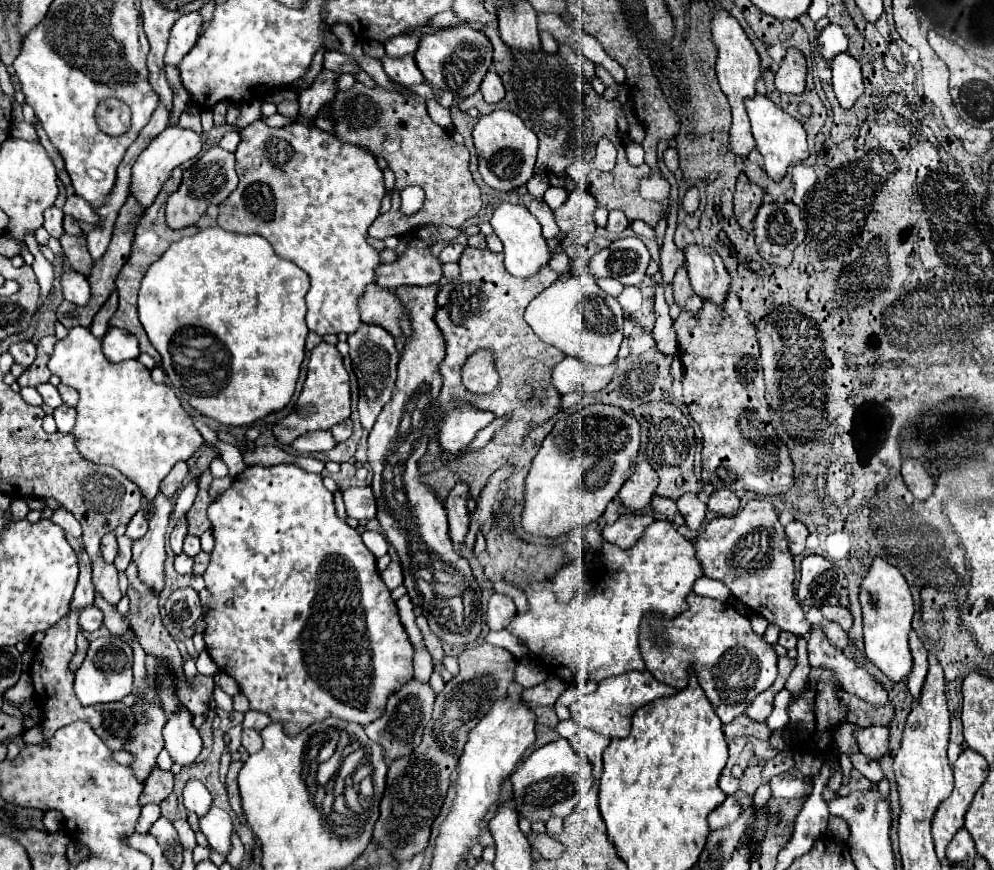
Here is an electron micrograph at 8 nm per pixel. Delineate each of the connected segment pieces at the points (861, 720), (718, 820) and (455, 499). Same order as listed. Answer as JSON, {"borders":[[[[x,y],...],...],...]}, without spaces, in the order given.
{"borders":[[[[840,692],[840,698],[848,706],[846,722],[858,726],[890,726],[894,720],[892,706],[870,706],[864,700],[858,700],[858,696],[850,696],[846,692]]],[[[726,798],[718,808],[714,808],[714,812],[710,812],[708,826],[710,826],[710,830],[720,830],[720,828],[732,824],[740,814],[742,814],[740,802],[734,798]]],[[[464,482],[456,484],[456,488],[450,490],[448,498],[444,500],[444,508],[448,510],[448,528],[450,528],[450,540],[454,548],[462,544],[466,532],[468,532],[468,510],[466,510],[466,498],[468,498],[468,486]]]]}

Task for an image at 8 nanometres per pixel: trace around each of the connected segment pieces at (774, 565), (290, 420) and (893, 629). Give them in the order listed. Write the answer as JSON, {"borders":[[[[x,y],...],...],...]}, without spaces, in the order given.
{"borders":[[[[756,498],[738,510],[736,516],[710,520],[694,540],[694,550],[702,562],[704,576],[724,582],[732,596],[750,606],[752,612],[764,616],[784,632],[796,636],[806,636],[810,632],[812,626],[798,600],[794,600],[794,562],[788,540],[770,502]]],[[[322,342],[312,350],[304,388],[302,388],[292,412],[274,428],[274,436],[282,444],[290,444],[294,438],[298,438],[310,430],[330,430],[332,426],[348,420],[348,416],[350,416],[348,372],[342,366],[342,356],[336,350],[336,346]]],[[[874,556],[870,570],[860,586],[860,604],[864,616],[864,646],[866,656],[878,666],[890,680],[904,680],[912,668],[912,656],[908,650],[908,632],[914,616],[914,600],[906,578],[884,556]]]]}

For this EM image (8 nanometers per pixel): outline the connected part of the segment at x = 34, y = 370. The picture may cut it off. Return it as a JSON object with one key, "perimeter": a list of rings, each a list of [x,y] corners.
{"perimeter":[[[44,336],[40,342],[38,342],[38,354],[36,354],[36,360],[34,364],[24,370],[24,374],[18,378],[18,384],[20,386],[40,386],[42,382],[48,382],[52,372],[48,370],[48,360],[50,360],[50,352],[52,352],[52,346],[54,346],[54,340],[56,336]]]}

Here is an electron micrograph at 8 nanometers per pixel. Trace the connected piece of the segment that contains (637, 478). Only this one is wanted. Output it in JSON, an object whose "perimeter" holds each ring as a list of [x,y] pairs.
{"perimeter":[[[644,458],[642,462],[636,464],[636,472],[632,474],[632,478],[626,480],[626,484],[620,488],[618,498],[628,508],[640,510],[640,508],[644,508],[644,506],[650,504],[656,486],[658,486],[658,474],[650,466],[650,460]]]}

